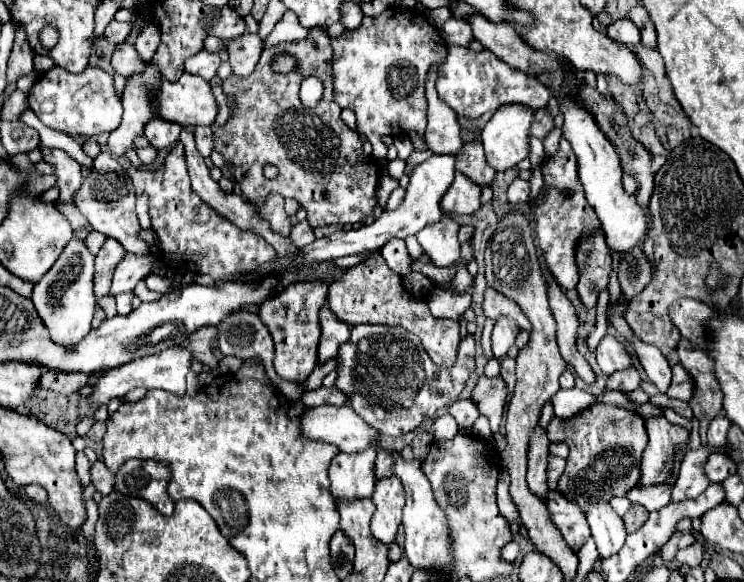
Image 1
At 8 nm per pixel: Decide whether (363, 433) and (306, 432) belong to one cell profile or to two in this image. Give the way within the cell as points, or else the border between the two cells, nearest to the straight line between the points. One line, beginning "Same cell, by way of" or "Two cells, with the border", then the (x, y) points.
Same cell, by way of (335, 431)

